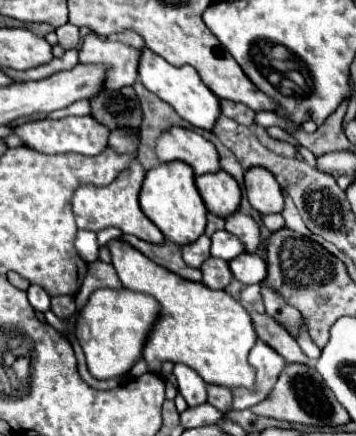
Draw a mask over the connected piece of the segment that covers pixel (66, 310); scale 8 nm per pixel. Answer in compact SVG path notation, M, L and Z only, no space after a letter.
M55 296L51 298L51 310L59 316L59 318L69 318L71 314L77 312L75 302L71 296Z

